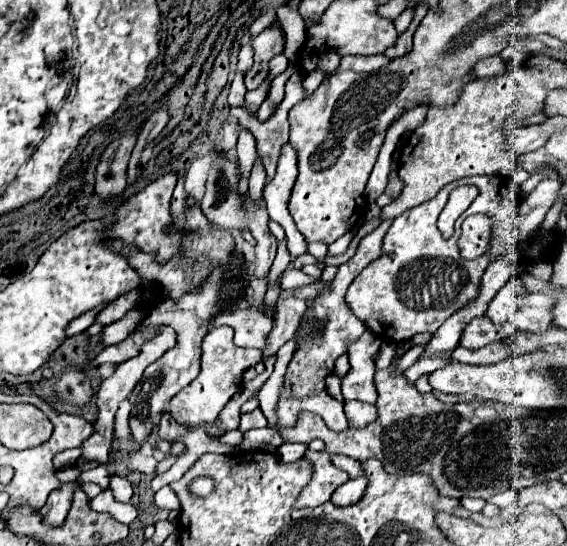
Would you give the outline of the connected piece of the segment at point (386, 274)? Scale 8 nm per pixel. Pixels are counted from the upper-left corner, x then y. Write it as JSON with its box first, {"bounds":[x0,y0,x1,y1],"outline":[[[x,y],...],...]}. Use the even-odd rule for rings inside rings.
{"bounds":[346,176,530,342],"outline":[[[470,176],[460,178],[456,182],[450,182],[436,194],[436,198],[406,210],[398,218],[392,220],[392,226],[388,228],[388,234],[382,242],[382,254],[380,258],[372,260],[350,284],[346,292],[346,302],[352,308],[352,312],[366,324],[366,328],[374,334],[378,334],[382,340],[390,342],[402,342],[410,340],[414,334],[430,332],[434,334],[448,316],[452,316],[458,308],[468,304],[478,294],[478,282],[484,274],[486,266],[500,254],[508,254],[512,250],[522,250],[524,254],[530,252],[530,242],[516,248],[516,234],[510,232],[510,200],[508,200],[508,186],[502,182],[500,176]],[[472,184],[478,188],[476,200],[470,204],[470,208],[456,220],[454,236],[444,238],[442,232],[436,226],[438,214],[442,212],[450,190]],[[472,214],[486,214],[494,218],[492,238],[488,250],[474,258],[464,260],[458,256],[456,240],[460,236],[460,224],[464,218]]]}

